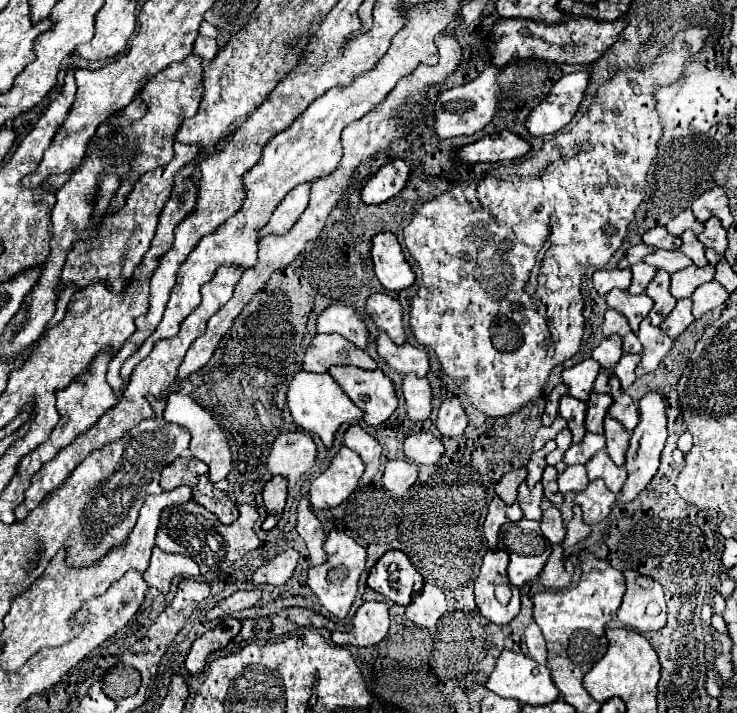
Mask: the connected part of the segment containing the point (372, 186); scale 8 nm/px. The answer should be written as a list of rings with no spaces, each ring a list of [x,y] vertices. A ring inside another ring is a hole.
[[[402,159],[380,167],[380,171],[366,181],[362,189],[362,201],[368,205],[386,203],[390,197],[398,195],[404,189],[408,177],[410,177],[410,163]]]

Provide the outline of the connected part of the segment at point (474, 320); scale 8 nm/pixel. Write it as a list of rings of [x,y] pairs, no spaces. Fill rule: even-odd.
[[[688,27],[680,31],[652,63],[666,67],[646,67],[616,73],[614,79],[598,89],[596,103],[590,105],[590,111],[576,123],[576,127],[572,127],[568,135],[558,135],[544,143],[542,151],[538,151],[532,159],[526,161],[526,165],[522,165],[524,171],[518,163],[510,169],[504,169],[500,179],[482,179],[478,183],[476,195],[489,215],[474,211],[470,201],[464,197],[462,187],[458,185],[424,203],[412,217],[404,231],[404,241],[410,255],[418,261],[424,279],[410,309],[412,333],[418,343],[430,347],[436,353],[444,373],[454,377],[456,385],[464,389],[478,411],[490,417],[514,413],[540,395],[542,385],[558,363],[564,363],[578,353],[584,333],[584,301],[580,293],[582,275],[586,269],[606,265],[610,261],[626,237],[626,229],[634,219],[636,207],[644,199],[646,173],[662,135],[662,125],[658,121],[654,103],[656,79],[672,79],[676,73],[680,73],[682,63],[686,63],[694,53],[702,49],[708,33],[710,29],[704,27]],[[622,133],[632,133],[632,141],[622,141]],[[547,238],[550,239],[550,247],[540,261],[540,273],[530,274],[536,265],[536,256]],[[535,292],[546,305],[545,308],[539,301],[542,313],[546,312],[548,325],[540,315],[536,299],[532,299]],[[502,303],[508,305],[508,321],[512,330],[504,322]]]

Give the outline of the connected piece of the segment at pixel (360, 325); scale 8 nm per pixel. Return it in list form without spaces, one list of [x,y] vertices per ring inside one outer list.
[[[332,305],[328,309],[324,309],[318,317],[318,331],[320,333],[338,333],[342,337],[346,337],[348,341],[352,341],[354,345],[358,345],[360,349],[368,347],[368,327],[364,325],[364,321],[356,315],[356,311],[352,307],[344,307],[344,305]]]

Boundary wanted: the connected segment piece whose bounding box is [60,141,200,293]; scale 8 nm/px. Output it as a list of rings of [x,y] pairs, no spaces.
[[[174,141],[174,151],[176,151],[176,155],[168,165],[154,169],[154,171],[146,173],[144,177],[140,177],[140,181],[134,185],[132,193],[128,195],[126,205],[118,213],[104,217],[102,231],[96,239],[78,241],[74,245],[74,249],[70,251],[70,255],[66,259],[64,269],[62,269],[60,291],[64,291],[66,283],[76,283],[78,287],[86,287],[86,285],[92,285],[98,281],[108,281],[108,289],[112,289],[114,293],[120,293],[124,289],[124,285],[132,277],[132,271],[140,265],[144,253],[150,249],[150,241],[154,239],[154,233],[158,227],[160,209],[168,201],[170,189],[174,185],[174,175],[184,165],[192,163],[200,155],[198,145],[184,145],[180,141]]]

